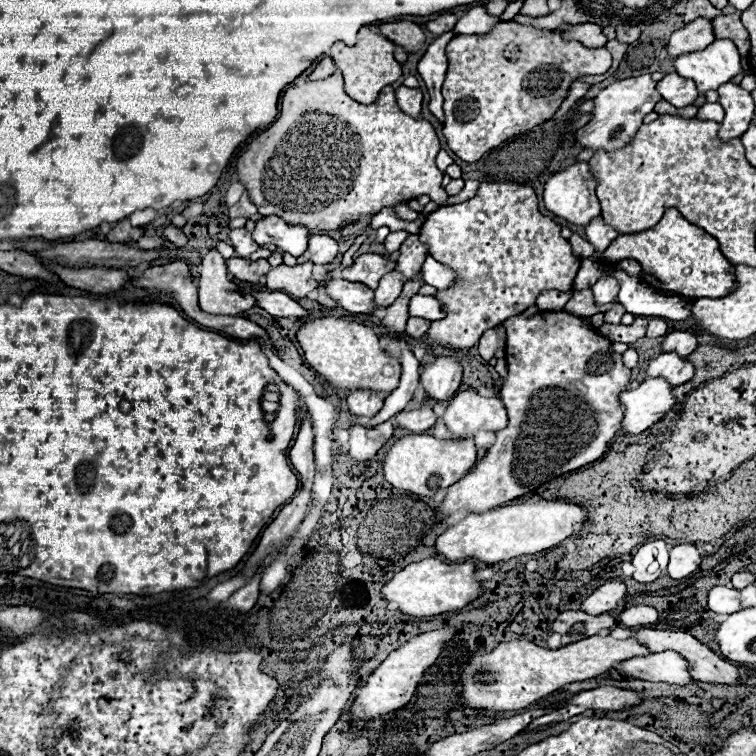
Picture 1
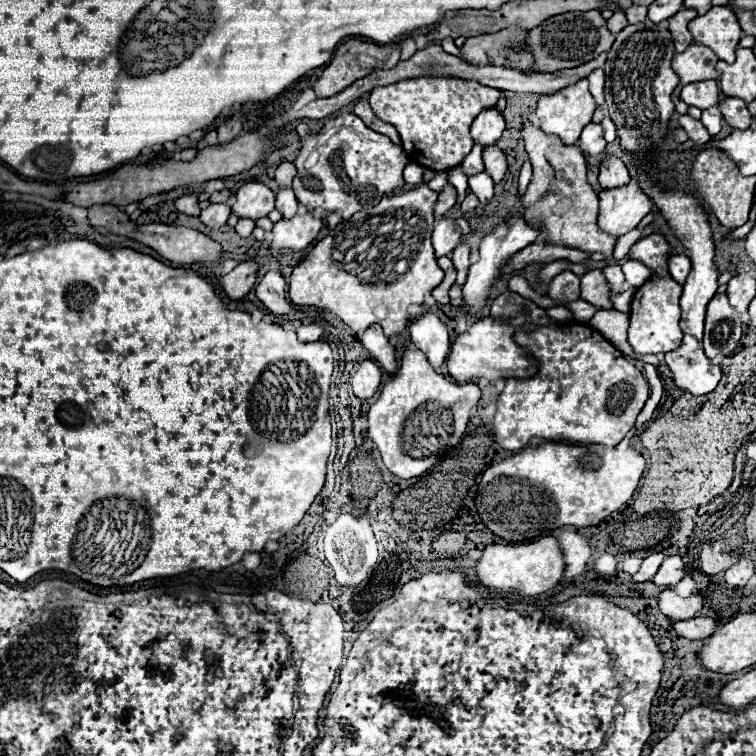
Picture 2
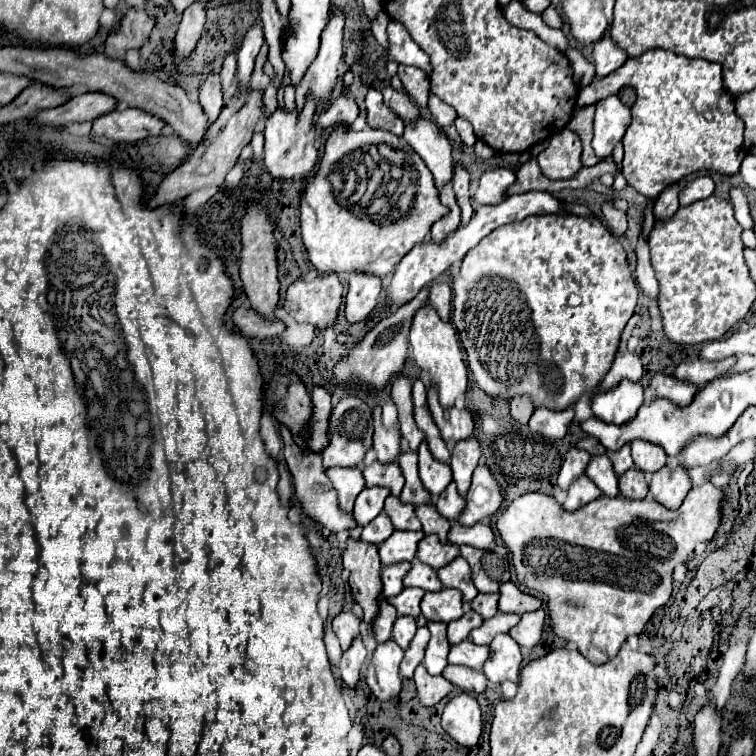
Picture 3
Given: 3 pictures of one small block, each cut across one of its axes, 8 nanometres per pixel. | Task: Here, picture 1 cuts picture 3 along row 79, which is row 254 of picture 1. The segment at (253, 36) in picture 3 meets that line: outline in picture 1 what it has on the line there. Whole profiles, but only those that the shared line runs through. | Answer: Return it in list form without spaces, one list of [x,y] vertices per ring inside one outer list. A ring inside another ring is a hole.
[[[238,228],[238,230],[232,230],[230,232],[230,244],[234,246],[236,250],[236,256],[240,258],[248,258],[252,252],[256,252],[260,246],[252,240],[250,232],[246,228]]]

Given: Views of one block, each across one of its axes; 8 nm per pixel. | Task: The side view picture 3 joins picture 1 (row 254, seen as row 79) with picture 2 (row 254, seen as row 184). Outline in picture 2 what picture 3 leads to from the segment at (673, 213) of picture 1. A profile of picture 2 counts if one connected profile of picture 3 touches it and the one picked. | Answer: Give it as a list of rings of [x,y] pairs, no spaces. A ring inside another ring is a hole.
[[[662,234],[646,236],[630,248],[630,258],[644,262],[652,270],[652,274],[658,276],[668,274],[668,256],[670,256],[670,246]]]

